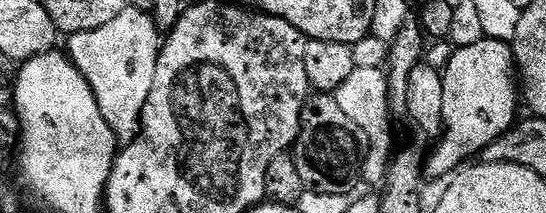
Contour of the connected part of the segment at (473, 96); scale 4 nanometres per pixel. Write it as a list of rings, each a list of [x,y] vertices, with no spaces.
[[[480,37],[479,40],[460,48],[450,59],[447,67],[444,67],[442,109],[444,128],[442,138],[437,142],[438,147],[425,162],[425,170],[434,176],[449,176],[458,168],[461,168],[474,154],[481,154],[486,146],[491,145],[496,139],[506,134],[517,122],[518,103],[520,105],[520,93],[516,80],[516,64],[513,46],[506,41]]]

